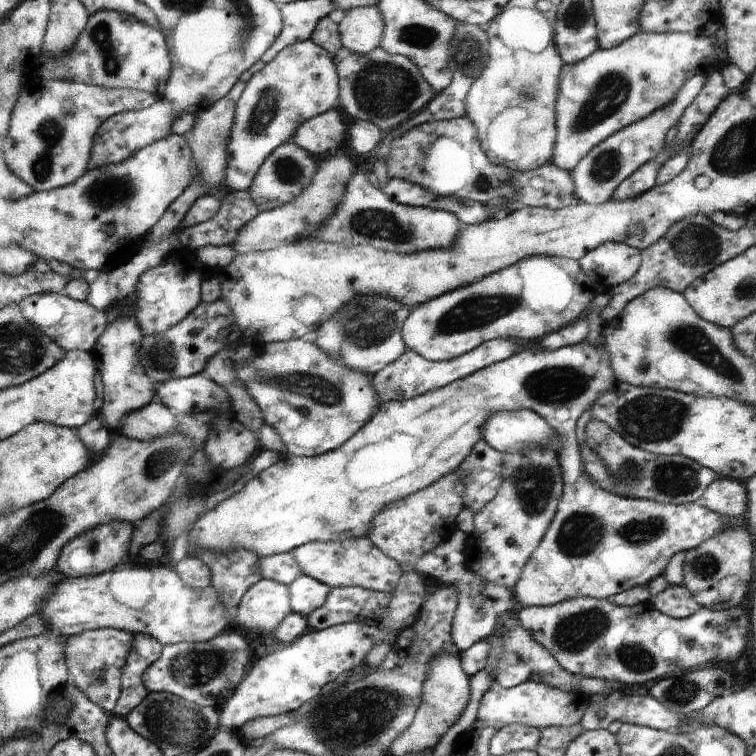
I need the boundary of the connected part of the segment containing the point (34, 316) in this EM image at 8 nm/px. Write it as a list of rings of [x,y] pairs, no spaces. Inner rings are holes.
[[[61,293],[33,294],[30,298],[26,298],[20,306],[24,310],[24,316],[32,320],[34,325],[42,328],[48,338],[52,338],[66,352],[73,350],[93,352],[109,324],[106,311],[96,310],[86,301],[77,301]]]

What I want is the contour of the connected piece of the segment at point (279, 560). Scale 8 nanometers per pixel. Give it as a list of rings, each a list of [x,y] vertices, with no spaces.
[[[292,552],[260,557],[258,570],[260,570],[262,579],[272,579],[289,587],[294,580],[304,576],[304,572]]]

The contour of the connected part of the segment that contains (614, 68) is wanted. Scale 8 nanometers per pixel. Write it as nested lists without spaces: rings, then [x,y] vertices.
[[[639,31],[616,48],[598,48],[590,57],[576,64],[562,65],[560,86],[556,100],[556,138],[551,163],[562,170],[574,170],[579,162],[595,148],[599,142],[626,126],[642,121],[655,110],[674,102],[676,94],[688,78],[698,73],[713,71],[720,62],[728,62],[728,54],[719,45],[716,36],[708,36],[703,31],[649,33]]]

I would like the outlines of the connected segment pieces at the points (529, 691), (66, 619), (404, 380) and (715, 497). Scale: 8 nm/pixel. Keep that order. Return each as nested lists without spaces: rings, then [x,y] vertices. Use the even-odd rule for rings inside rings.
[[[493,680],[490,689],[482,696],[474,724],[496,726],[499,729],[512,723],[539,729],[548,726],[570,727],[583,720],[590,705],[590,697],[580,691],[560,690],[538,681],[528,680],[510,688],[502,688]]]
[[[152,566],[150,570],[154,570],[154,582],[158,582],[158,588],[150,590],[150,602],[146,602],[142,610],[128,608],[120,602],[116,604],[108,588],[112,570],[98,575],[65,576],[40,612],[46,620],[48,631],[68,637],[87,630],[109,628],[132,634],[150,634],[162,645],[174,645],[182,642],[208,642],[231,626],[230,620],[226,618],[226,608],[220,602],[214,586],[200,590],[186,586],[172,568]]]
[[[510,338],[492,339],[483,342],[482,345],[462,354],[458,358],[446,361],[432,361],[416,354],[414,351],[406,350],[391,365],[384,366],[382,370],[372,376],[372,383],[375,386],[376,394],[379,395],[380,403],[390,401],[402,401],[416,398],[420,395],[450,385],[456,380],[466,378],[490,365],[510,358],[513,354],[522,352],[522,347],[512,342]]]
[[[716,479],[698,503],[725,517],[736,518],[746,510],[746,490],[736,479]]]

